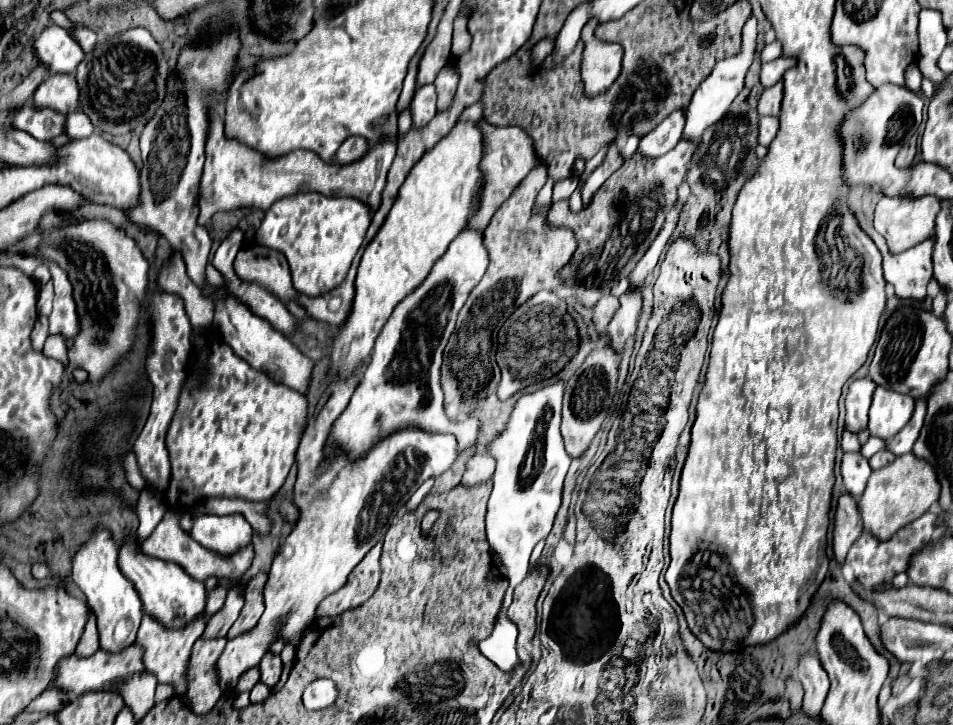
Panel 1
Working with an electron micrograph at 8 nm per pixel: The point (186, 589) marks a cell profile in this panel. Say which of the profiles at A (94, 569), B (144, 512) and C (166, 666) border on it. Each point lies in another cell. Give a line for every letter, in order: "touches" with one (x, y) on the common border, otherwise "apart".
A: touches (130, 581)
B: touches (136, 540)
C: touches (168, 628)

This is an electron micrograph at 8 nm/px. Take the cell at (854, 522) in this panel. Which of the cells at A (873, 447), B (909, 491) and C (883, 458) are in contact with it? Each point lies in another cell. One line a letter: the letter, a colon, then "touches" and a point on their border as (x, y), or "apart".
A: apart
B: touches (860, 515)
C: apart

